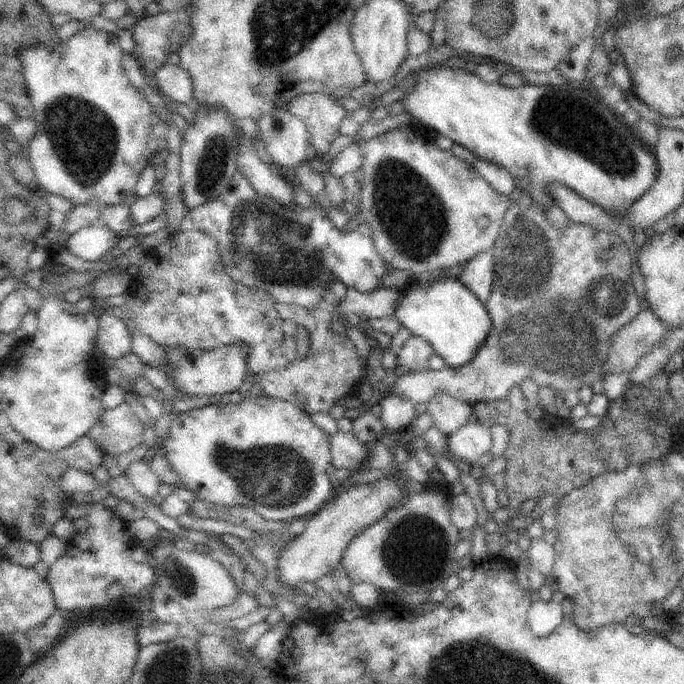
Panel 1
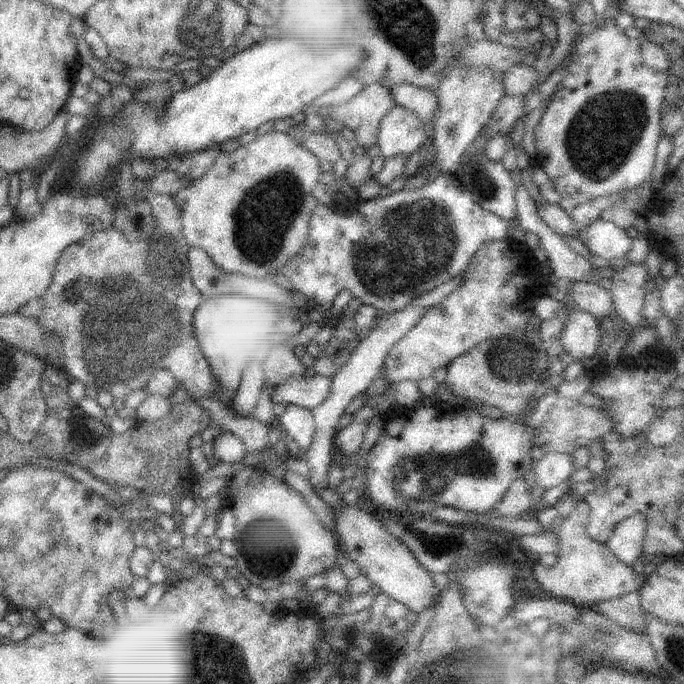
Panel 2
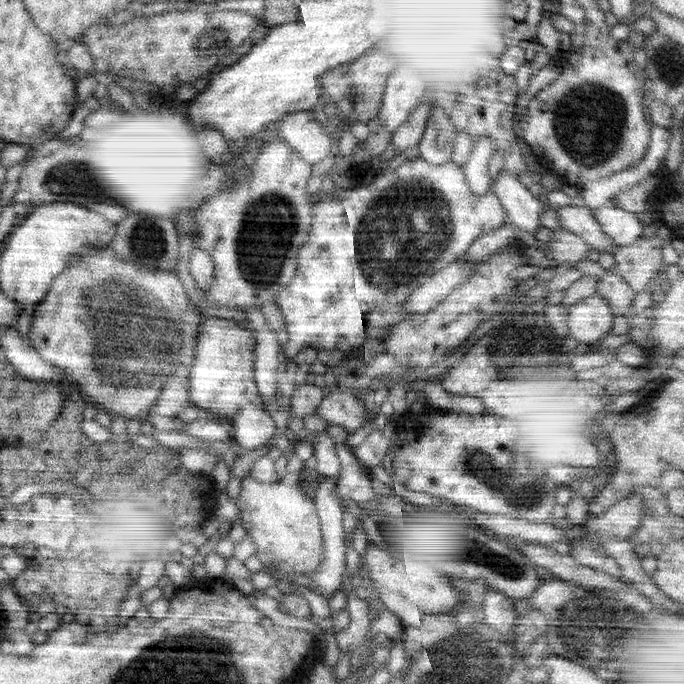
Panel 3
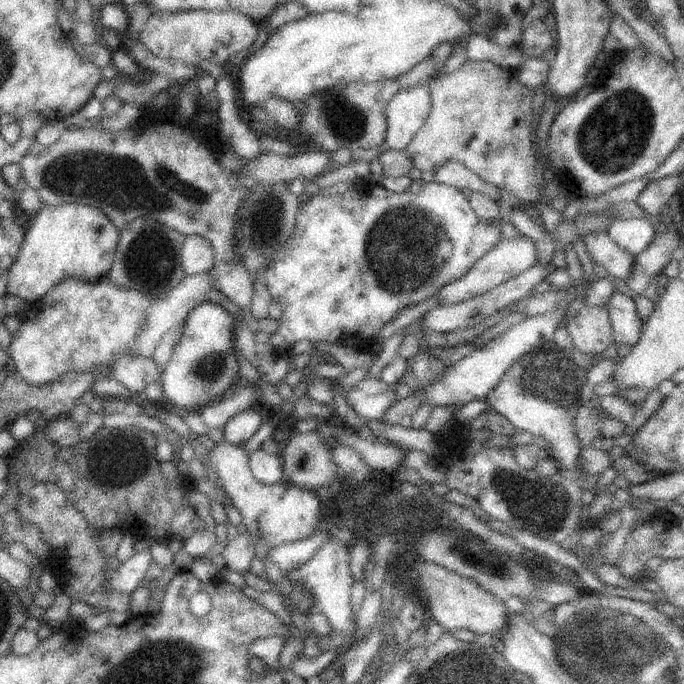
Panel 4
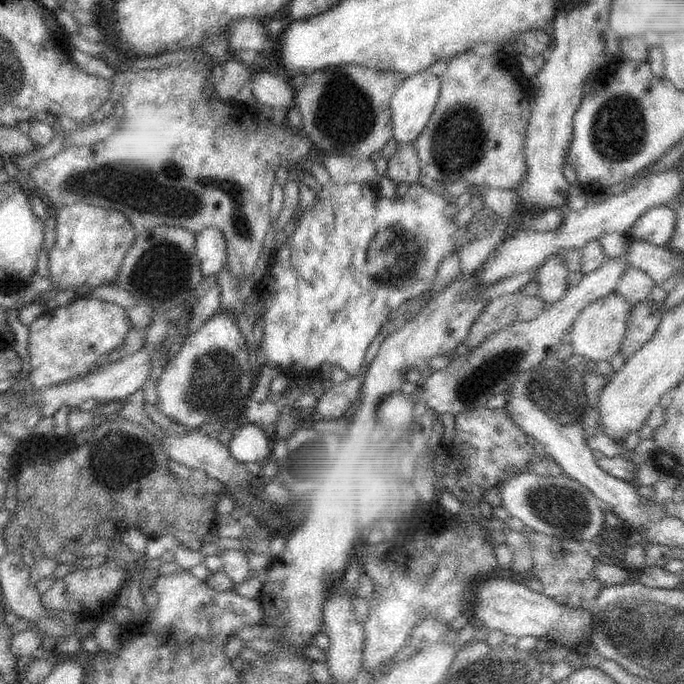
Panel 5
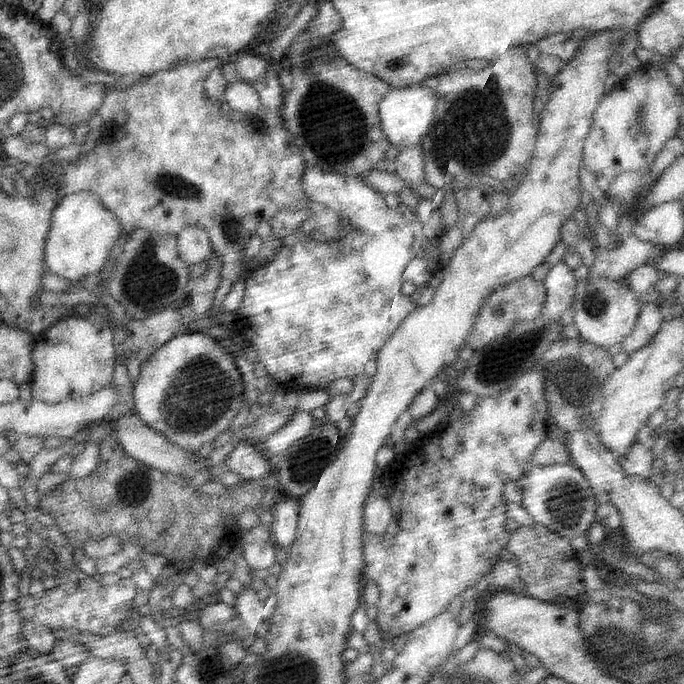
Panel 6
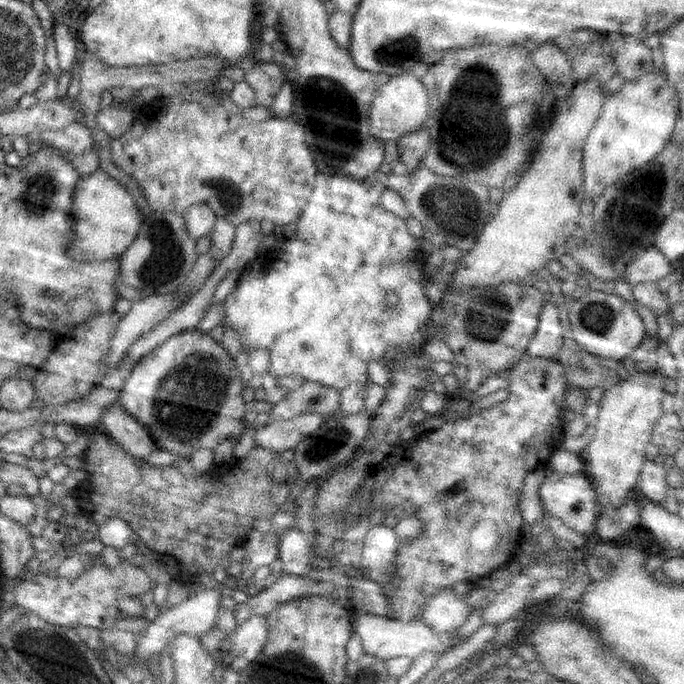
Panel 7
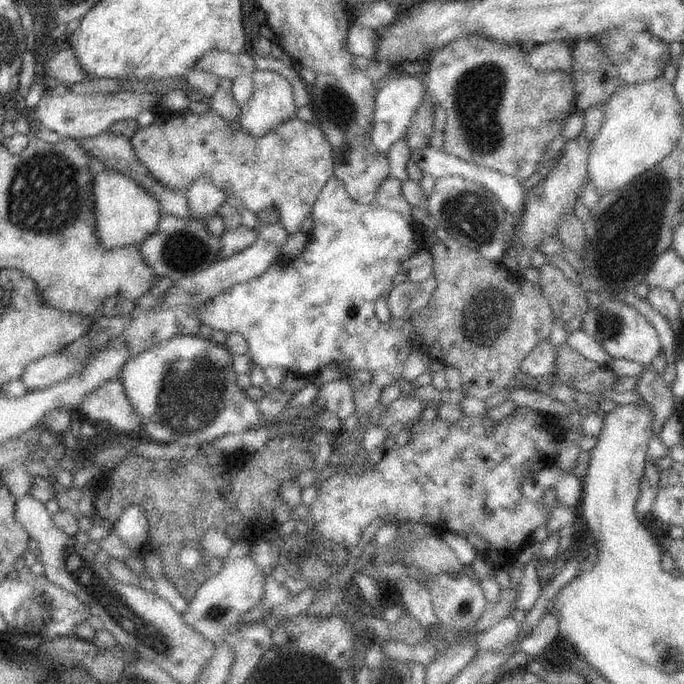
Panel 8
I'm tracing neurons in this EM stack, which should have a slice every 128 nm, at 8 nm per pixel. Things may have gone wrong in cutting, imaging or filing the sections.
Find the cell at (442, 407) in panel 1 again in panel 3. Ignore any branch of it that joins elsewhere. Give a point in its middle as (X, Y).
(268, 350)

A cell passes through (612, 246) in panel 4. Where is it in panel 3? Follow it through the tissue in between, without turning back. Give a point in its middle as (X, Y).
(580, 221)

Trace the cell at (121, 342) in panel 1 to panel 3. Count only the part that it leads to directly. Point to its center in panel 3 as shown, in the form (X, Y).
(592, 319)

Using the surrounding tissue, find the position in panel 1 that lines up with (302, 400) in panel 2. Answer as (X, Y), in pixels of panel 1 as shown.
(381, 400)

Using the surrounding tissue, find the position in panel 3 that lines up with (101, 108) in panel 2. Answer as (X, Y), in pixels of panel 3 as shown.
(92, 122)

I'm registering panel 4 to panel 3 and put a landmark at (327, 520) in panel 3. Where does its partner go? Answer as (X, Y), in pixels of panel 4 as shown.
(323, 507)

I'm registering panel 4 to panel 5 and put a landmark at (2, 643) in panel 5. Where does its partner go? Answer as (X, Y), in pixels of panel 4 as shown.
(21, 643)

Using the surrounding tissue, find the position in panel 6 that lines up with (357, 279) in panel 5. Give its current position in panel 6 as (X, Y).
(361, 279)

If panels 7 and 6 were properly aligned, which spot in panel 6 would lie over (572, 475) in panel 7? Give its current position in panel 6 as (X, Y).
(572, 471)

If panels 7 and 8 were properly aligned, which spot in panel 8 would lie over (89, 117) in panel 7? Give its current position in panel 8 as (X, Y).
(85, 113)

